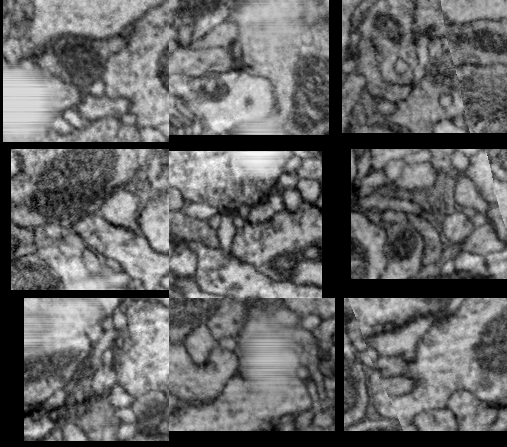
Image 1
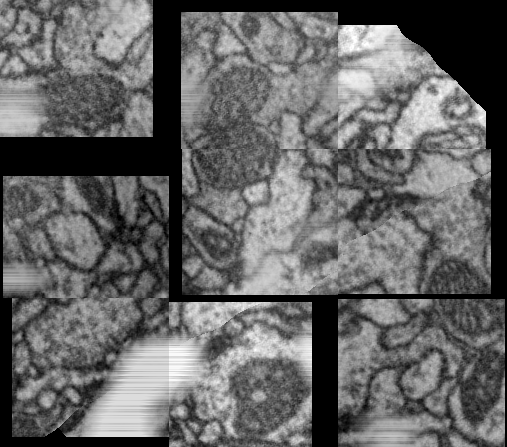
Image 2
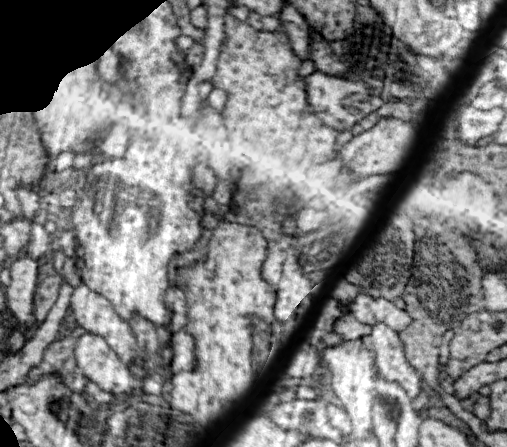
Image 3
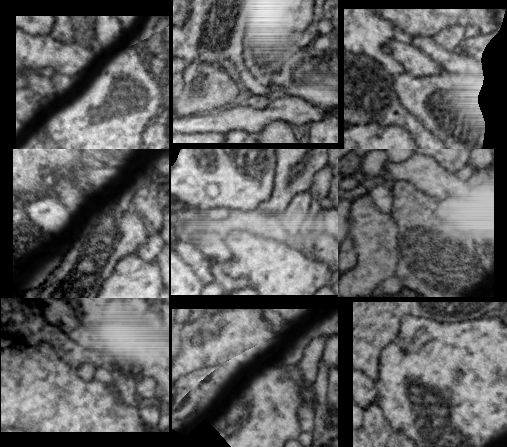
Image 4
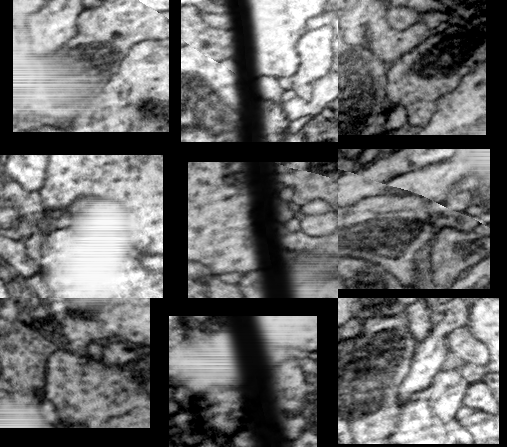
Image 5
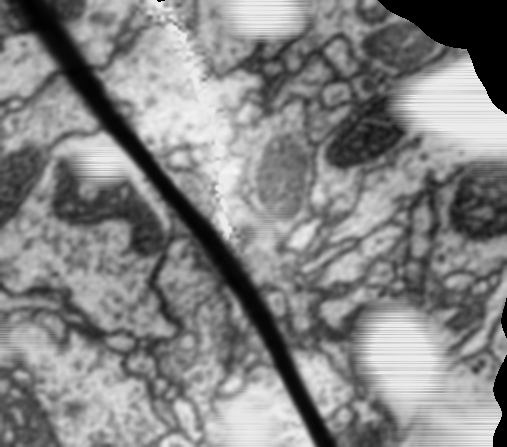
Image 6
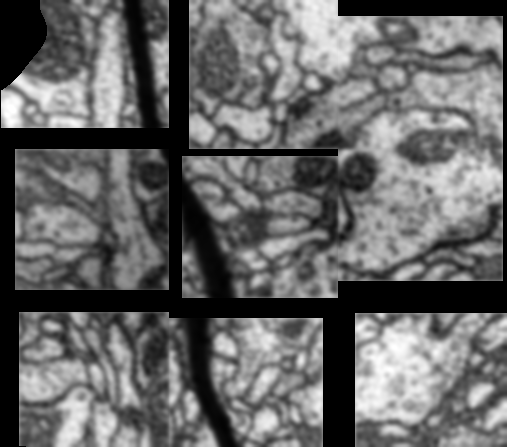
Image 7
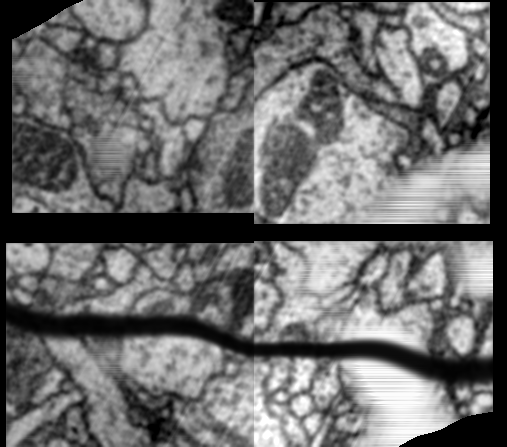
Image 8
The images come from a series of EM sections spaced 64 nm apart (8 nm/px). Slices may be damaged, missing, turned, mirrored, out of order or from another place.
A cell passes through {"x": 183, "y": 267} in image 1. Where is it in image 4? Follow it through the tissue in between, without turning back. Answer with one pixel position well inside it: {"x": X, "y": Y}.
{"x": 59, "y": 311}

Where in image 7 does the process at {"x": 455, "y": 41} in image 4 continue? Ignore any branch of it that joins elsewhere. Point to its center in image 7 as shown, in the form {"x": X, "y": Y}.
{"x": 193, "y": 406}

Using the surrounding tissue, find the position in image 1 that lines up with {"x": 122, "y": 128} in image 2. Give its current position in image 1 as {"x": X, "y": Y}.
{"x": 67, "y": 229}

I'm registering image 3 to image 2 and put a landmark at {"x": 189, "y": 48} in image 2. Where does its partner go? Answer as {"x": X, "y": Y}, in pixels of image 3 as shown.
{"x": 506, "y": 261}

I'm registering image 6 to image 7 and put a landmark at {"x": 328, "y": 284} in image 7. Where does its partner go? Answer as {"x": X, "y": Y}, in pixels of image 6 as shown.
{"x": 176, "y": 332}

